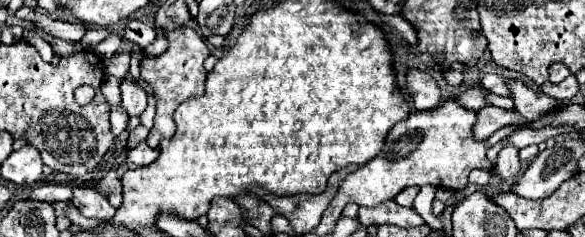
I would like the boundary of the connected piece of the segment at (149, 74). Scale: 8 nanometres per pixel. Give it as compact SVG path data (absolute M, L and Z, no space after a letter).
M179 26L173 32L167 32L165 36L167 36L167 42L169 42L167 50L159 56L145 54L143 60L139 62L141 78L153 88L155 98L157 98L155 124L153 124L149 136L147 136L147 144L151 148L157 148L163 138L171 138L175 134L175 122L173 122L175 108L189 98L203 96L203 92L205 92L207 70L203 68L203 62L209 56L209 48L207 48L205 40L189 26Z

